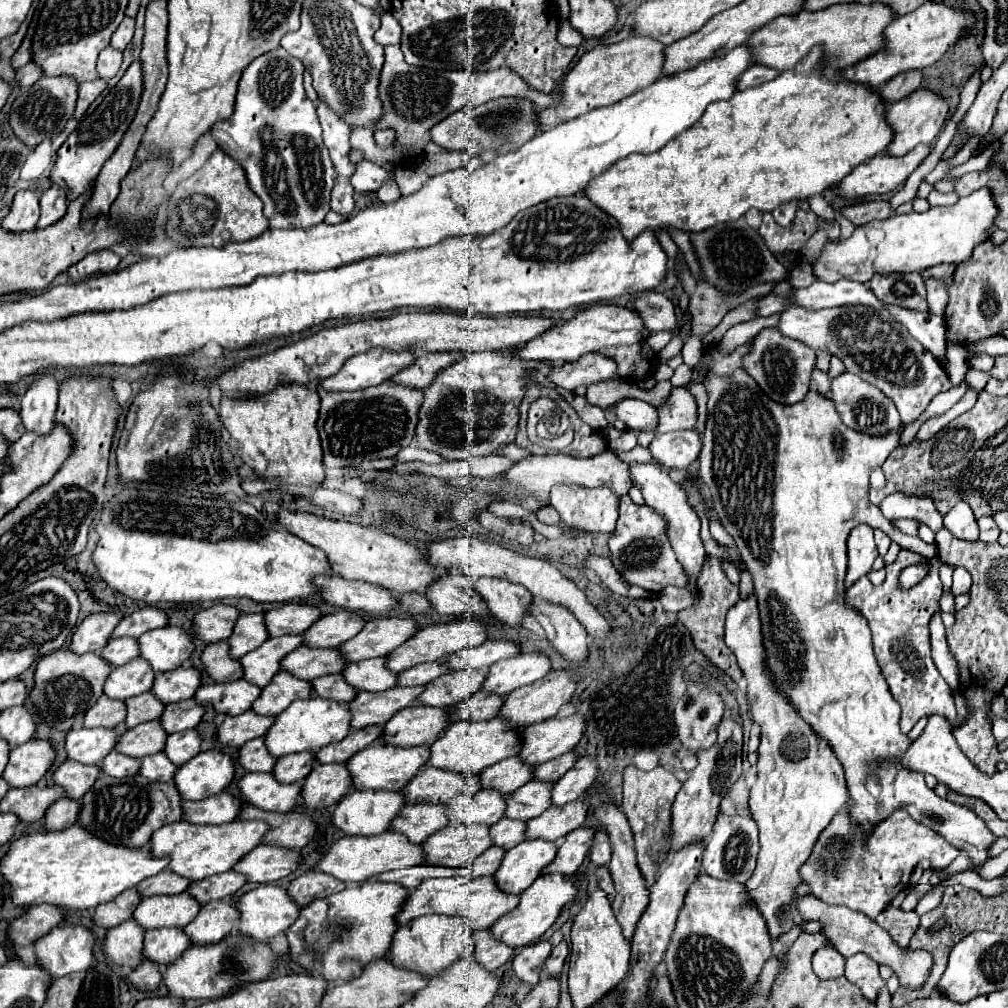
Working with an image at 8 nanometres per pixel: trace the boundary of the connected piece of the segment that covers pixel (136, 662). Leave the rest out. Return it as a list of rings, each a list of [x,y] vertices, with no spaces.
[[[136,657],[130,663],[112,669],[110,677],[104,683],[104,695],[110,699],[118,699],[118,701],[126,701],[128,697],[140,695],[150,691],[154,681],[154,671],[150,669],[150,665]]]

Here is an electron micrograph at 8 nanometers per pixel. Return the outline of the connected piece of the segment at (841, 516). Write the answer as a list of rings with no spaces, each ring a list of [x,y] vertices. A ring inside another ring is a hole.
[[[744,369],[734,371],[734,375],[706,375],[704,387],[708,391],[708,417],[702,439],[704,447],[700,451],[700,479],[708,485],[714,511],[736,541],[736,547],[752,573],[764,645],[768,651],[768,667],[774,673],[780,691],[788,695],[800,717],[830,743],[844,765],[854,821],[860,823],[864,831],[870,831],[872,825],[892,815],[898,807],[906,807],[918,823],[942,835],[956,849],[968,853],[974,867],[982,867],[990,859],[988,851],[998,837],[990,835],[990,829],[978,819],[978,815],[974,815],[974,811],[938,797],[934,789],[926,785],[922,773],[910,773],[900,763],[892,761],[892,757],[908,749],[910,739],[900,733],[900,705],[892,697],[888,683],[882,679],[882,671],[872,651],[870,627],[862,613],[846,603],[844,595],[846,537],[858,523],[882,529],[900,547],[918,551],[918,555],[932,557],[930,553],[936,553],[934,543],[924,543],[916,535],[910,537],[898,533],[882,515],[880,507],[872,505],[868,499],[870,473],[898,447],[900,431],[882,437],[852,431],[842,423],[838,411],[834,411],[832,399],[814,389],[808,391],[802,403],[774,403]]]

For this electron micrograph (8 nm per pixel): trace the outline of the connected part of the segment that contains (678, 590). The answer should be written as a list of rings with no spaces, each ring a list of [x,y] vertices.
[[[666,587],[660,595],[658,595],[662,607],[666,611],[672,611],[672,613],[678,613],[686,607],[692,605],[692,597],[690,597],[690,591],[686,591],[684,587]]]

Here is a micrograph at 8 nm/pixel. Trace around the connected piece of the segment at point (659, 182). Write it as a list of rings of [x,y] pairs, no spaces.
[[[816,45],[810,49],[808,57],[802,61],[802,65],[798,65],[796,69],[790,71],[782,71],[774,81],[752,87],[752,89],[744,89],[744,91],[736,91],[732,95],[732,99],[728,101],[718,101],[718,103],[710,103],[710,107],[706,109],[706,113],[702,115],[702,119],[698,123],[694,123],[690,129],[686,129],[682,135],[678,135],[676,139],[672,139],[670,143],[666,143],[666,147],[662,147],[660,151],[654,151],[654,155],[628,155],[626,159],[620,159],[614,167],[610,167],[608,171],[604,171],[602,175],[598,175],[596,179],[592,179],[586,187],[586,197],[598,205],[600,209],[604,209],[608,215],[612,215],[622,229],[622,235],[632,241],[640,231],[646,229],[666,229],[668,225],[676,227],[676,229],[684,229],[684,231],[704,231],[710,229],[718,223],[724,221],[736,221],[740,219],[748,209],[756,207],[762,213],[770,213],[776,207],[784,205],[784,203],[792,203],[798,201],[798,207],[804,211],[809,211],[808,201],[812,195],[822,195],[824,191],[836,187],[840,183],[840,179],[844,179],[846,175],[850,175],[850,171],[858,165],[862,165],[864,161],[872,159],[874,155],[882,155],[886,153],[886,145],[890,145],[894,141],[894,133],[892,127],[886,123],[886,111],[888,105],[882,103],[882,97],[878,95],[878,91],[866,91],[866,87],[858,87],[858,83],[842,83],[842,79],[838,79],[838,71],[828,69],[828,67],[820,67],[818,63],[824,61],[824,47]]]

